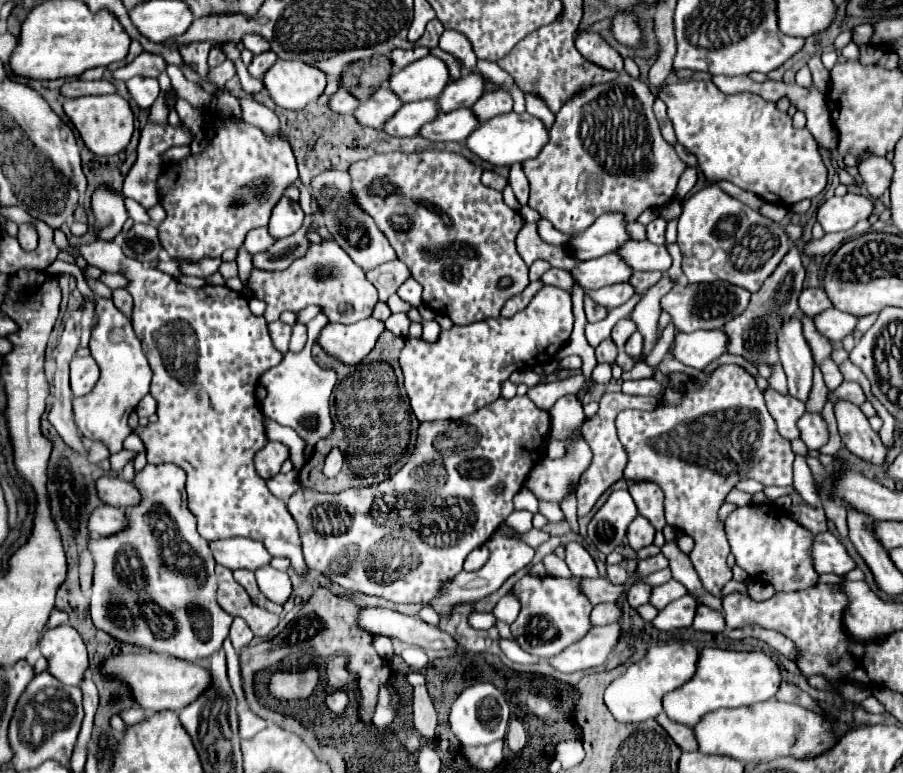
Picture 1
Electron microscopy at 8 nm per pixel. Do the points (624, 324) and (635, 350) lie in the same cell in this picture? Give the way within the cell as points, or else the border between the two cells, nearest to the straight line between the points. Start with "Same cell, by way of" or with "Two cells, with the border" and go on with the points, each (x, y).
Two cells, with the border (622, 351), (624, 345), (626, 344), (626, 341), (637, 330)

